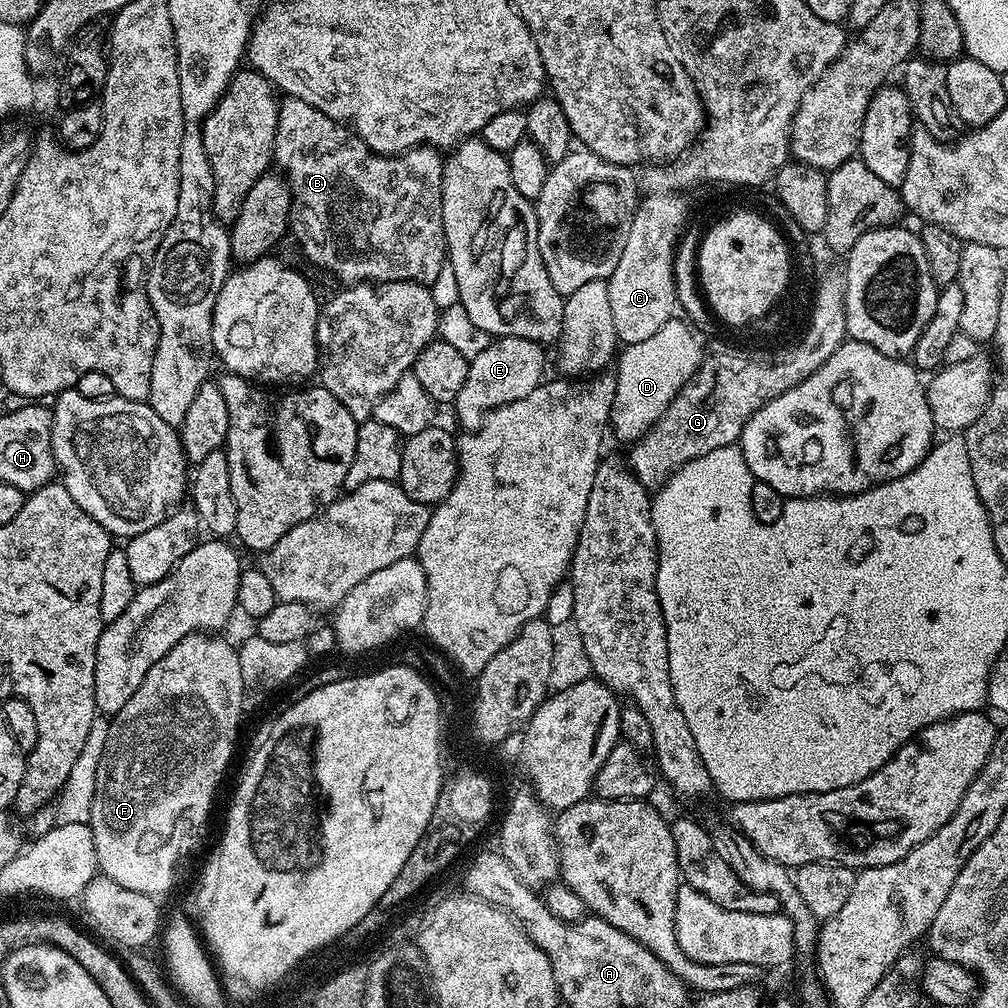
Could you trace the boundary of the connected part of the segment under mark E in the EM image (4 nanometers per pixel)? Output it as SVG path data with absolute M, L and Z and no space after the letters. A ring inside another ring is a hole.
M502 336L493 339L482 354L469 360L466 386L458 390L454 401L456 416L462 423L479 426L488 413L510 402L518 402L518 398L526 398L530 390L541 384L545 379L544 360L540 356L532 356L531 348L534 348L531 340L523 340L521 336Z

